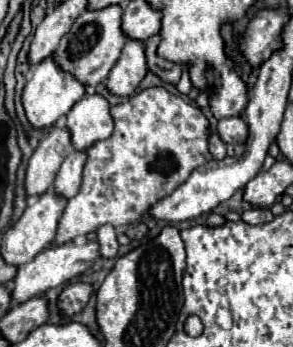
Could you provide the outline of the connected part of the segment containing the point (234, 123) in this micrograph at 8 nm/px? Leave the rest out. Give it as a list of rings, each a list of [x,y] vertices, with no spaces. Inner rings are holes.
[[[229,117],[229,119],[219,119],[217,133],[225,143],[245,143],[249,137],[247,123],[243,117]]]

